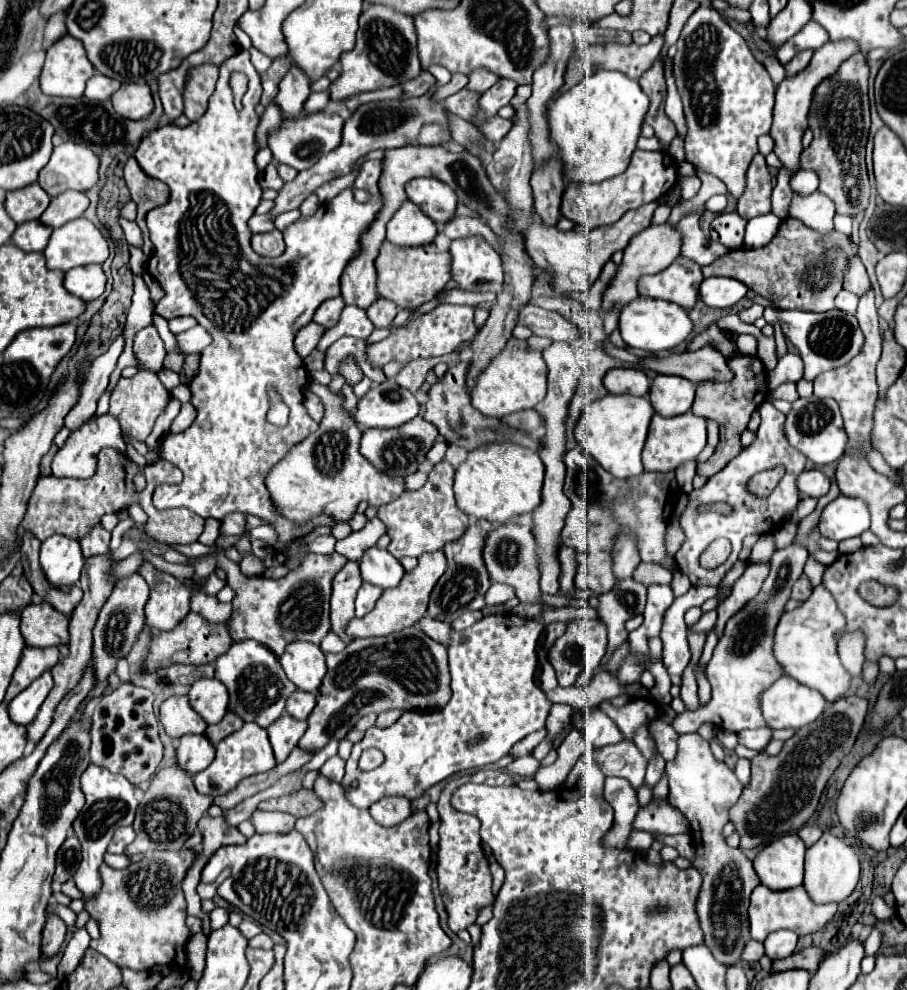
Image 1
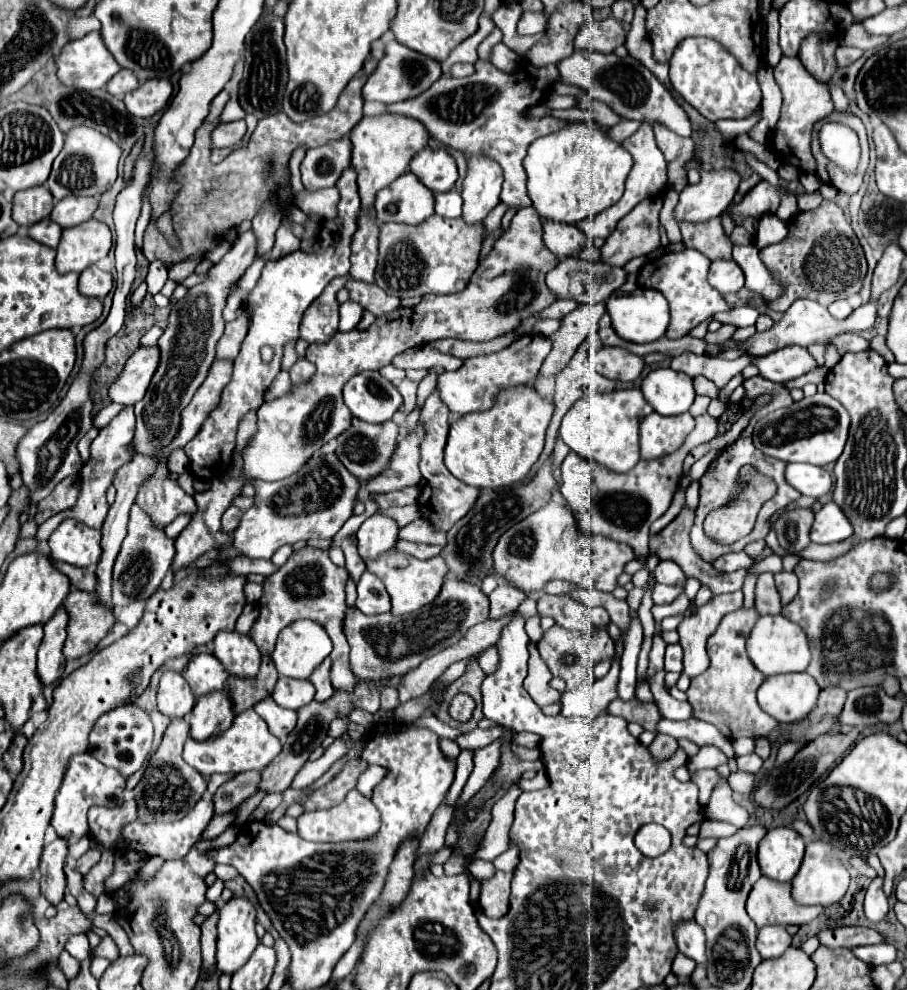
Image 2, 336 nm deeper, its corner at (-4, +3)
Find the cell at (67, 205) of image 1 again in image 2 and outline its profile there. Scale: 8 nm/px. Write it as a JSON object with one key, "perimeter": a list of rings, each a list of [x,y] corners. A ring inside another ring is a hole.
{"perimeter":[[[67,195],[65,199],[57,201],[49,219],[55,221],[57,225],[65,227],[75,227],[87,219],[93,217],[97,209],[97,199],[95,197],[81,197],[81,195]]]}

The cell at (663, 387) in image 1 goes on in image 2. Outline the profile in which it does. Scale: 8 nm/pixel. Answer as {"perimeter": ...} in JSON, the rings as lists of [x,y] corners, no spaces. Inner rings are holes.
{"perimeter":[[[655,369],[651,371],[641,385],[641,391],[647,403],[659,415],[681,415],[689,411],[695,391],[693,379],[685,373],[673,369]]]}

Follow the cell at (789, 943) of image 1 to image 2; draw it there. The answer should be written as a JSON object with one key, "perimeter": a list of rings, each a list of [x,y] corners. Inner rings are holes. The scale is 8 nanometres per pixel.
{"perimeter":[[[781,925],[763,927],[759,929],[757,937],[757,949],[763,959],[775,959],[781,957],[791,947],[791,935]]]}

